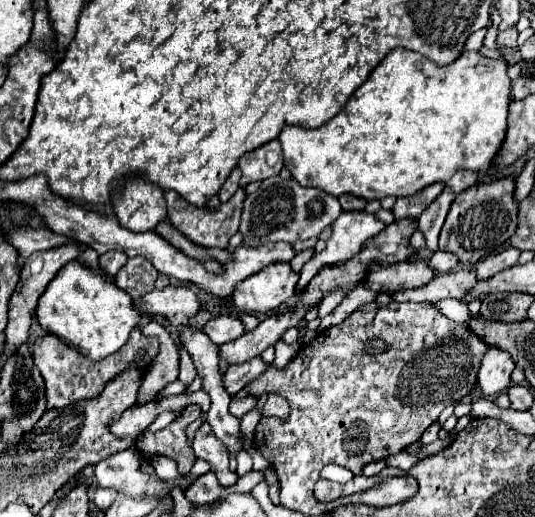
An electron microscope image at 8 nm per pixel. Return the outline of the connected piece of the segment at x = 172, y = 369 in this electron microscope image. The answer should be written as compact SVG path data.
M148 322L142 328L144 336L158 336L160 340L160 352L148 366L144 378L142 378L142 390L138 392L138 404L148 404L156 398L156 394L170 382L178 380L178 362L180 354L170 334L160 326L158 322Z

